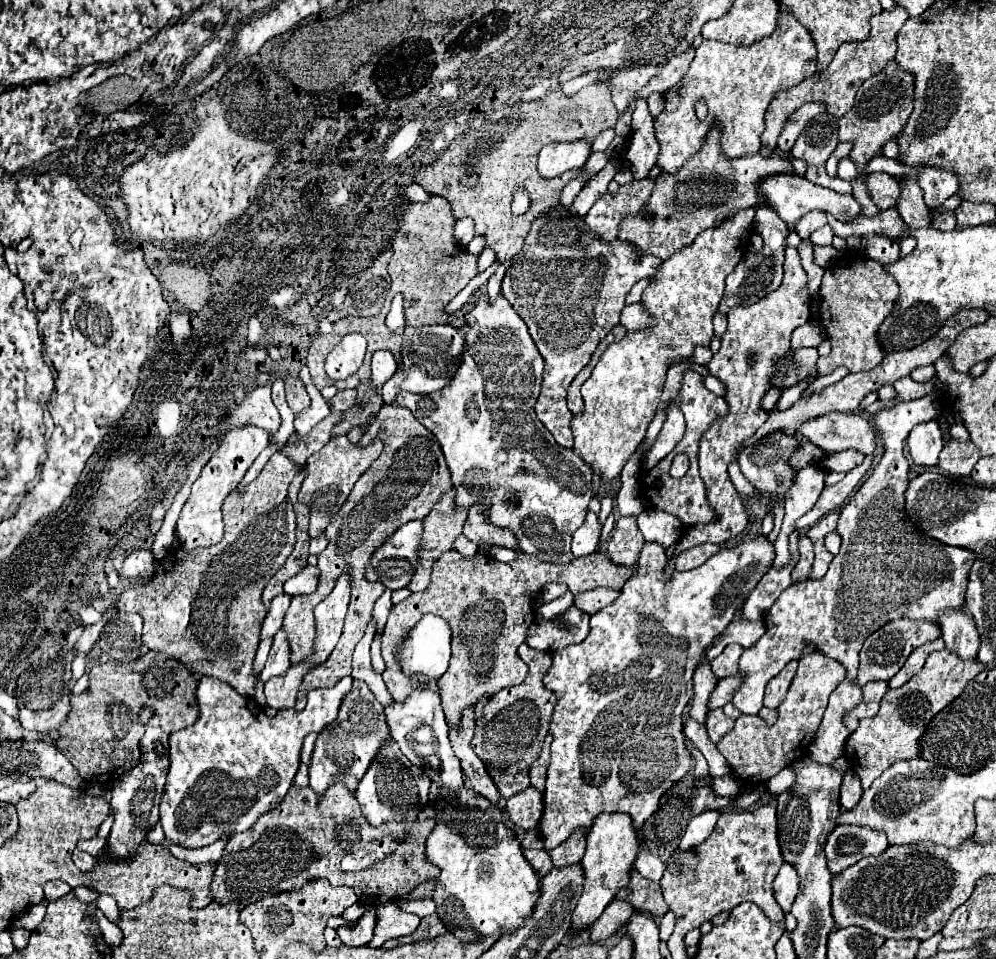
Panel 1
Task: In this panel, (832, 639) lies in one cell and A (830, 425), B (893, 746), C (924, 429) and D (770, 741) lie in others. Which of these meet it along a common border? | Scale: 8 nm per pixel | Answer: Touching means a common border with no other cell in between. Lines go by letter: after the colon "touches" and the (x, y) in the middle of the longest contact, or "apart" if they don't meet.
A: touches (873, 426)
B: touches (845, 744)
C: touches (919, 423)
D: touches (829, 694)

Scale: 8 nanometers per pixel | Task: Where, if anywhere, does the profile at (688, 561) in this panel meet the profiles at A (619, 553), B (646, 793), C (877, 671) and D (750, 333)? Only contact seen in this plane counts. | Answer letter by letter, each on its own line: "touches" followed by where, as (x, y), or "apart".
A: apart
B: touches (702, 563)
C: apart
D: touches (692, 547)

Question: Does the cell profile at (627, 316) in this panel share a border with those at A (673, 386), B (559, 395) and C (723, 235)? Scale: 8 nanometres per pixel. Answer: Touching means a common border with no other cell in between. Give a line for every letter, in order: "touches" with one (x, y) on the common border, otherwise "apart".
A: apart
B: touches (621, 312)
C: touches (649, 313)

